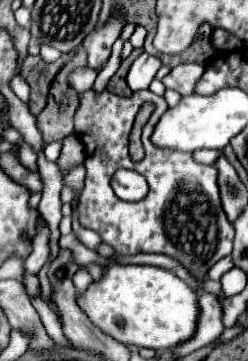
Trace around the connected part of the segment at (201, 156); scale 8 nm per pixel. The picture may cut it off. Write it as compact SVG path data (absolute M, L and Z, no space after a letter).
M198 150L198 152L194 152L194 160L198 164L212 164L212 162L216 162L218 156L220 156L218 150Z

